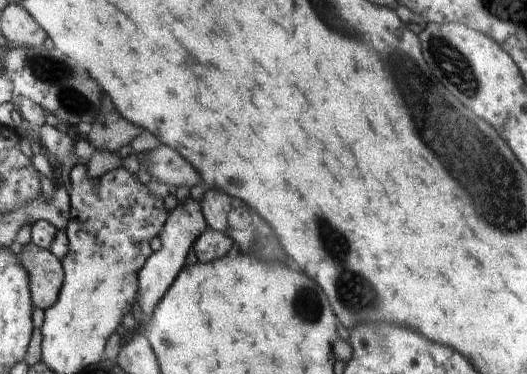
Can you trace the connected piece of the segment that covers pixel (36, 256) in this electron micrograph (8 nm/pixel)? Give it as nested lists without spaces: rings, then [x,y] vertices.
[[[33,241],[19,248],[18,259],[30,271],[34,303],[39,309],[52,308],[65,281],[65,268],[60,265],[60,259]]]

